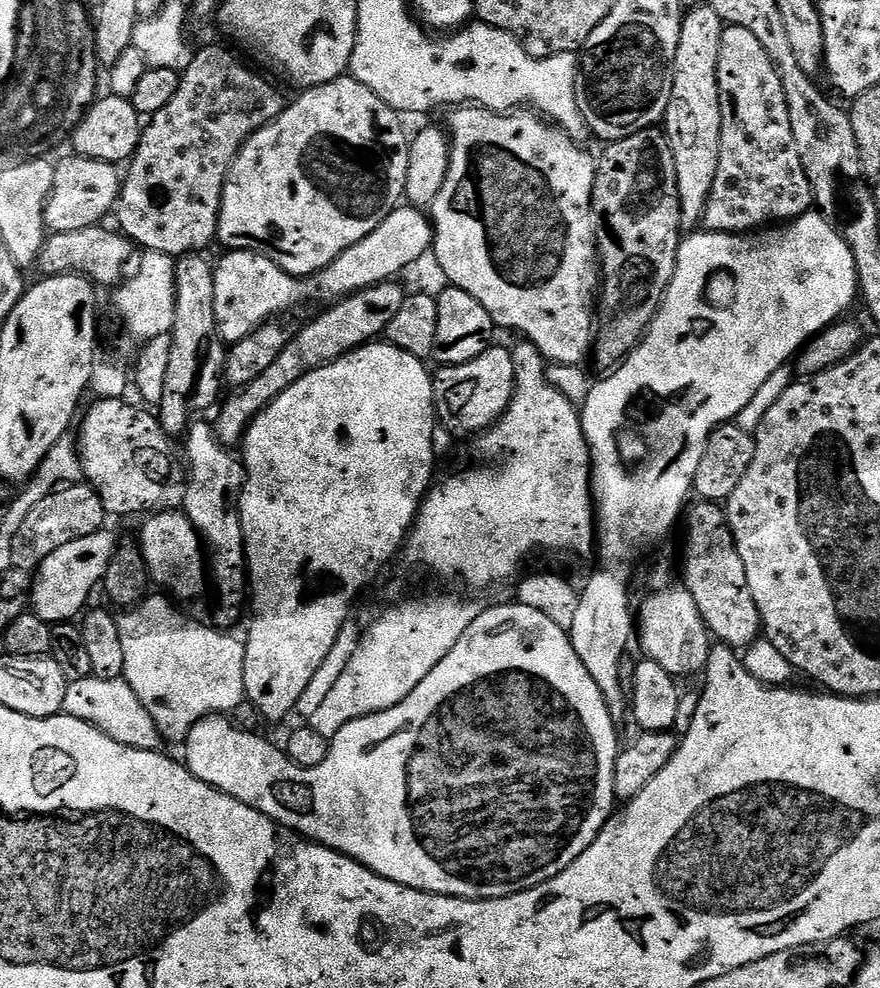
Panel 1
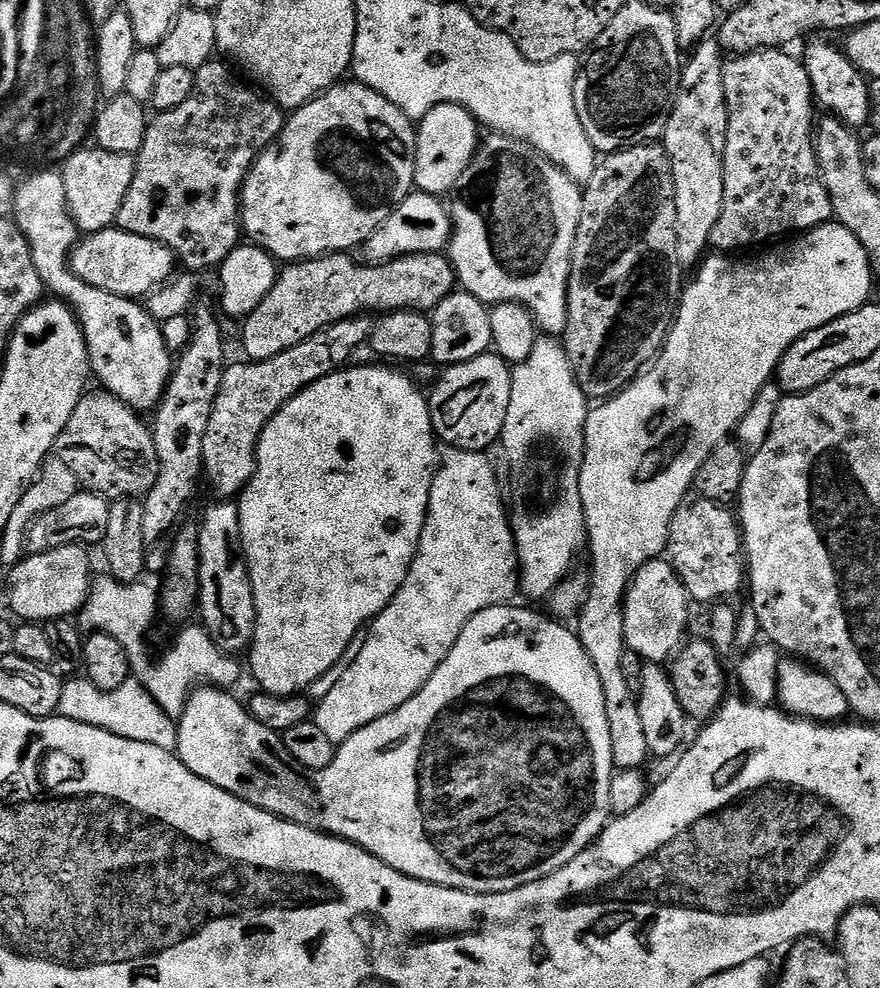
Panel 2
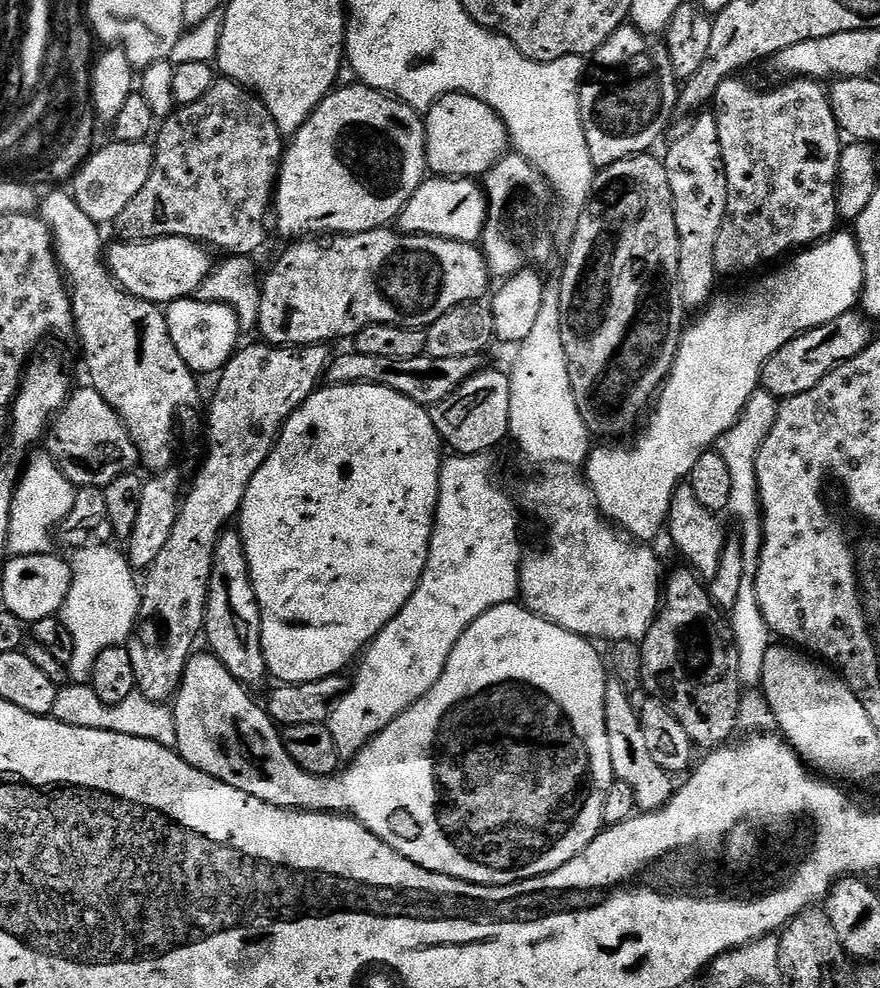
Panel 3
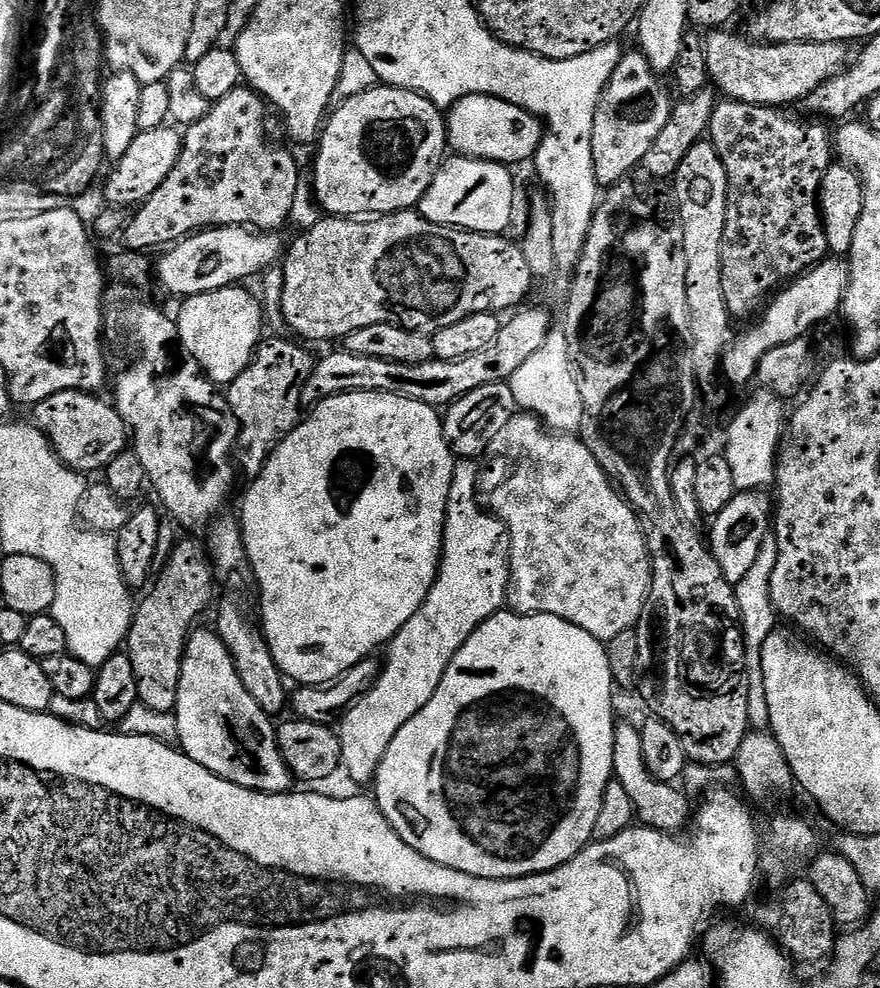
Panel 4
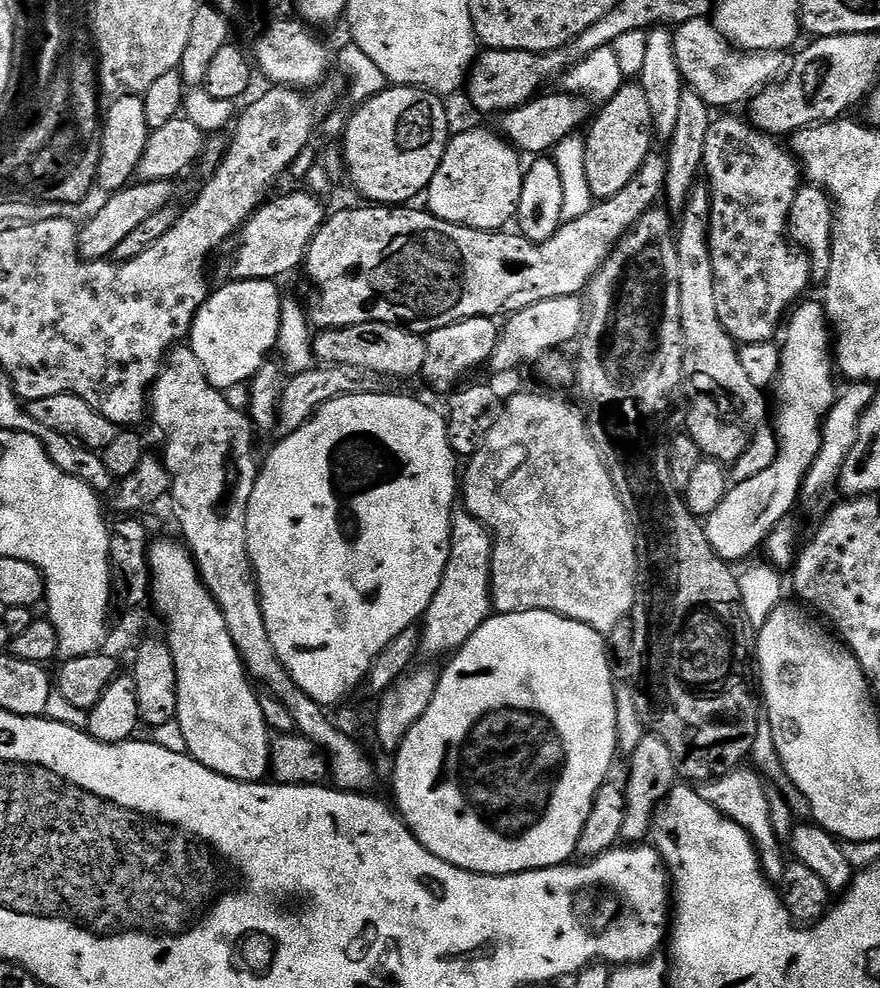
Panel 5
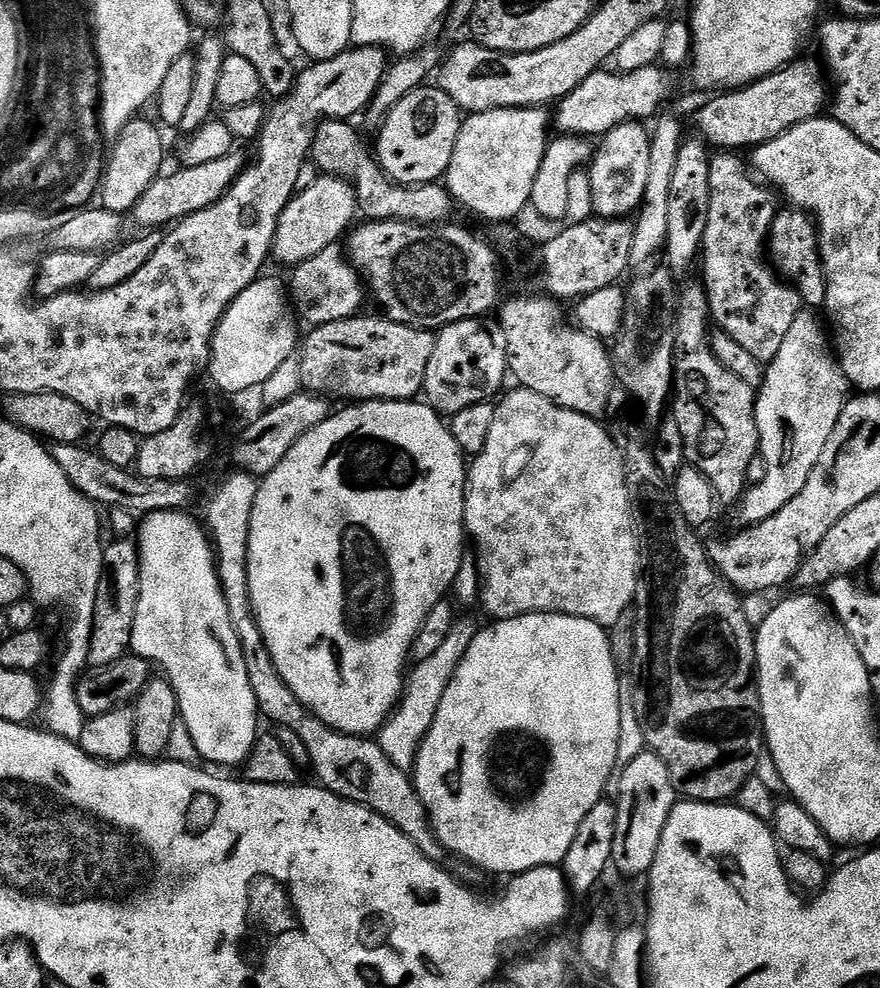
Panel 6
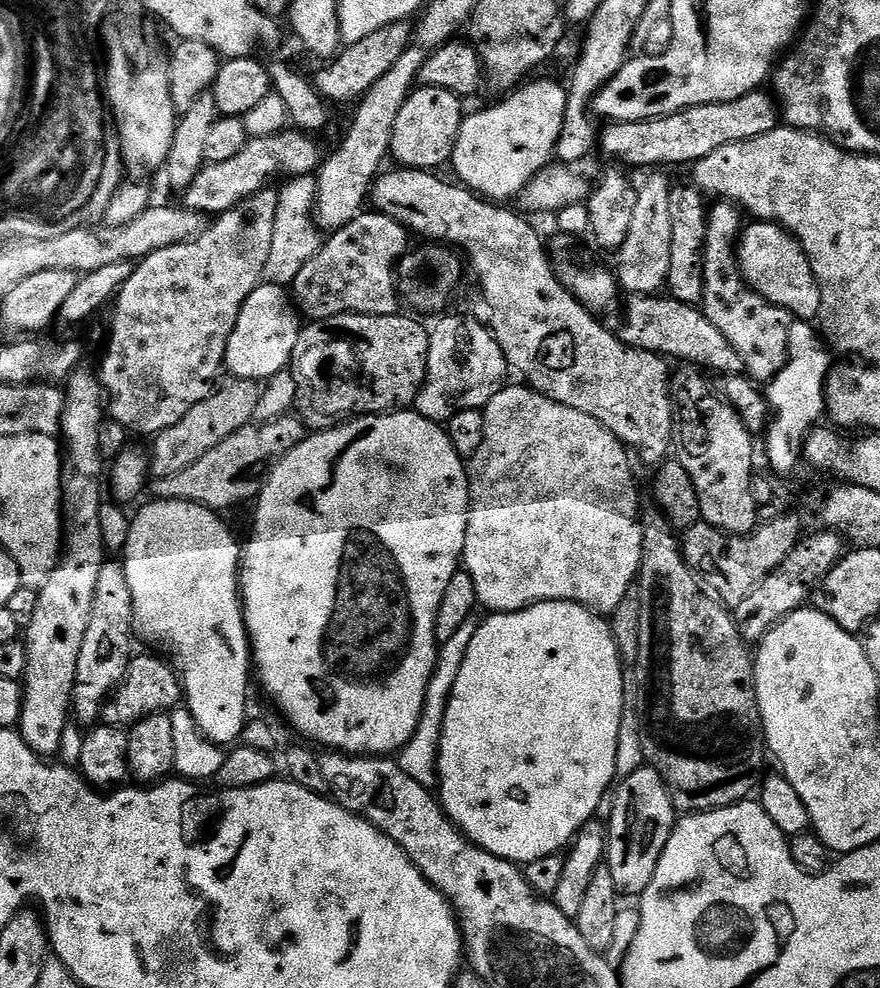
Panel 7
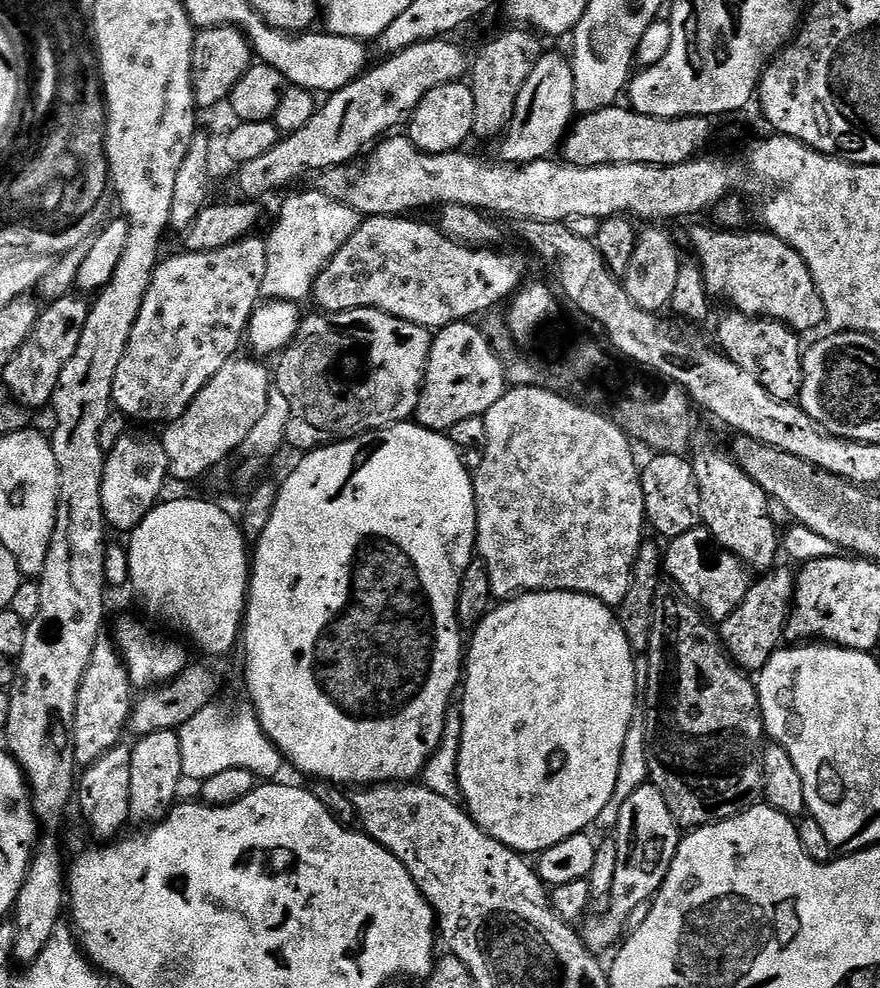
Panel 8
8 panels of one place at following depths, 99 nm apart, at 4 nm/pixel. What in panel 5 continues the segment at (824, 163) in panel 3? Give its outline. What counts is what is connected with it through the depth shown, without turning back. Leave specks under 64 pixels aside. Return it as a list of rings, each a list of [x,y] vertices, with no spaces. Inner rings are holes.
[[[736,114],[717,115],[710,130],[706,130],[706,154],[702,165],[712,197],[708,245],[714,262],[714,299],[718,305],[718,320],[737,345],[771,344],[777,339],[776,331],[779,328],[781,331],[790,309],[805,295],[803,292],[808,284],[813,283],[810,258],[803,248],[792,243],[788,233],[790,210],[802,187],[802,169],[799,160],[785,145],[784,148],[780,145],[783,143],[777,137],[758,130],[747,119],[740,117],[739,120],[732,115]]]

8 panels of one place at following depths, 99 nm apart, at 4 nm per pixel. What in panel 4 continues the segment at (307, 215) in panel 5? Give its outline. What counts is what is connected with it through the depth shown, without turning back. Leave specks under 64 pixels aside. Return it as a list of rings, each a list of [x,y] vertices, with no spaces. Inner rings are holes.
[[[205,228],[193,235],[177,240],[163,253],[157,264],[154,264],[154,276],[160,279],[160,284],[172,296],[185,298],[194,295],[206,294],[210,291],[222,290],[239,285],[242,280],[251,276],[259,277],[271,268],[285,255],[286,244],[279,240],[276,232],[261,232],[251,228]]]

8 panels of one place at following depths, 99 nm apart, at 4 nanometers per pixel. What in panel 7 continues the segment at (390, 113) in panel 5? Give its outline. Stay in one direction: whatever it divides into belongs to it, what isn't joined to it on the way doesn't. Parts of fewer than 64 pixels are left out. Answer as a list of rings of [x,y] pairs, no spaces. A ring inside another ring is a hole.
[[[417,87],[409,96],[398,114],[398,122],[394,122],[394,138],[392,139],[391,159],[397,165],[406,168],[422,168],[425,170],[439,169],[439,164],[447,165],[452,158],[452,151],[460,133],[460,124],[465,118],[465,109],[460,109],[461,97],[455,96],[444,88]]]

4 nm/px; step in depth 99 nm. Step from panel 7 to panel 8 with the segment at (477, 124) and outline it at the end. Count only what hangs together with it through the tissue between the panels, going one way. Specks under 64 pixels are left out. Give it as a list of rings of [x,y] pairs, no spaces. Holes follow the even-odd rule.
[[[549,51],[534,66],[522,94],[518,94],[516,108],[512,112],[506,135],[499,141],[503,163],[523,166],[535,160],[546,160],[561,147],[562,141],[574,120],[574,74],[567,55]]]

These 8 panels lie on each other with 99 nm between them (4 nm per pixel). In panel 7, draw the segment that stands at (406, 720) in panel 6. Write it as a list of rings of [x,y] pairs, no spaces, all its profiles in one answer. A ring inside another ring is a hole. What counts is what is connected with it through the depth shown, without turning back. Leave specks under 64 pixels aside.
[[[474,614],[470,618],[466,618],[465,625],[461,626],[450,639],[439,645],[436,669],[430,678],[428,697],[424,703],[420,725],[416,733],[413,734],[410,743],[401,748],[398,753],[400,769],[406,774],[410,774],[410,778],[414,778],[414,782],[418,782],[423,788],[431,789],[437,783],[436,763],[440,753],[440,732],[446,718],[448,700],[452,697],[454,682],[458,678],[458,670],[462,670],[466,650],[470,650],[470,641],[474,638],[474,634],[478,634],[481,623],[479,615]]]

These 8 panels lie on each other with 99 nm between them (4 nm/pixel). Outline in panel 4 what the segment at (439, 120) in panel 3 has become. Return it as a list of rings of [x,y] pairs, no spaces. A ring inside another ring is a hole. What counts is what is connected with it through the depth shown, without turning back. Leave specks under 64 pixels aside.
[[[464,96],[457,104],[453,104],[446,112],[448,125],[448,148],[457,156],[469,156],[475,160],[493,160],[499,164],[515,166],[523,160],[531,161],[544,133],[545,125],[540,117],[530,114],[522,106],[514,106],[501,96]]]

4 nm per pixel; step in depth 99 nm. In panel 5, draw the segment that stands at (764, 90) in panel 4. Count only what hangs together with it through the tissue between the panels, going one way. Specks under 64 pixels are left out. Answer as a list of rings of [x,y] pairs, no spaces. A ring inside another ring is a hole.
[[[690,18],[690,22],[675,25],[672,41],[687,87],[693,88],[716,110],[732,110],[735,109],[732,108],[735,104],[747,105],[763,88],[777,84],[790,71],[790,56],[788,58],[787,51],[741,52],[725,41],[715,23],[708,18]]]

